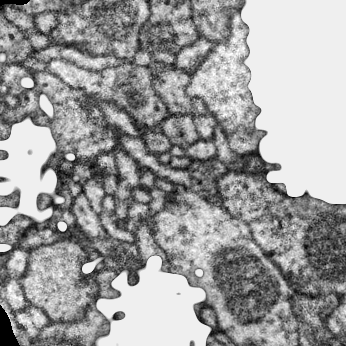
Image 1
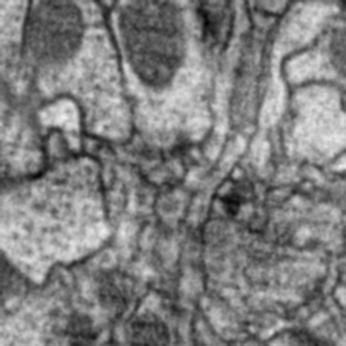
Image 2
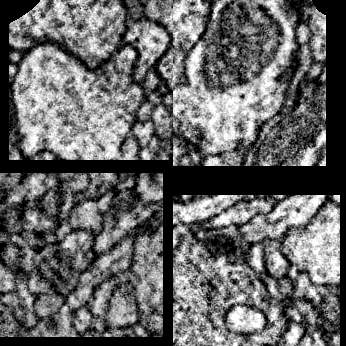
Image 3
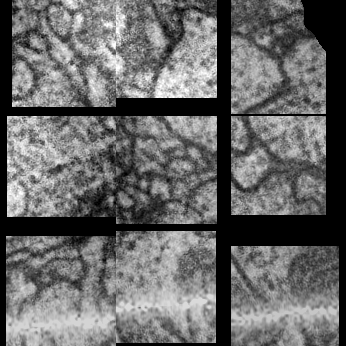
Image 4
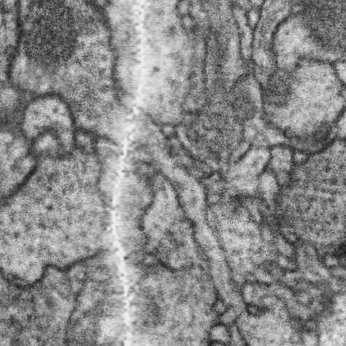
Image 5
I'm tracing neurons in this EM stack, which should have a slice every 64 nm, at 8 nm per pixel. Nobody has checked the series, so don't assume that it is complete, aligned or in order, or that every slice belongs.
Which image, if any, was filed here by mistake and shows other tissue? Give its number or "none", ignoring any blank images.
none

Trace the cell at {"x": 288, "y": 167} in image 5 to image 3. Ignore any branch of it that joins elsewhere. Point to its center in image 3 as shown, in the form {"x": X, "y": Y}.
{"x": 277, "y": 266}

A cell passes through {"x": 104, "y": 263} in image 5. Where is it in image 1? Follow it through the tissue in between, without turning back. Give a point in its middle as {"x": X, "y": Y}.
{"x": 168, "y": 84}

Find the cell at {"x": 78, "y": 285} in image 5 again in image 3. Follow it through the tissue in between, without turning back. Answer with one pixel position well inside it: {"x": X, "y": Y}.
{"x": 77, "y": 181}

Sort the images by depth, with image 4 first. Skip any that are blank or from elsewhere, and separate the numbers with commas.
4, 3, 2, 1, 5

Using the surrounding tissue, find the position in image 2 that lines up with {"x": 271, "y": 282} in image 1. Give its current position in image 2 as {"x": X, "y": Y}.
{"x": 126, "y": 29}

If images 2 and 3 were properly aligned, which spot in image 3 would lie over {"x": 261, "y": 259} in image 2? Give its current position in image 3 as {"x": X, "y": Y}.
{"x": 193, "y": 313}

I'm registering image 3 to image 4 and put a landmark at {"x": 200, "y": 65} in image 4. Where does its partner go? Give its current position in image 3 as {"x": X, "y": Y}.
{"x": 72, "y": 123}

